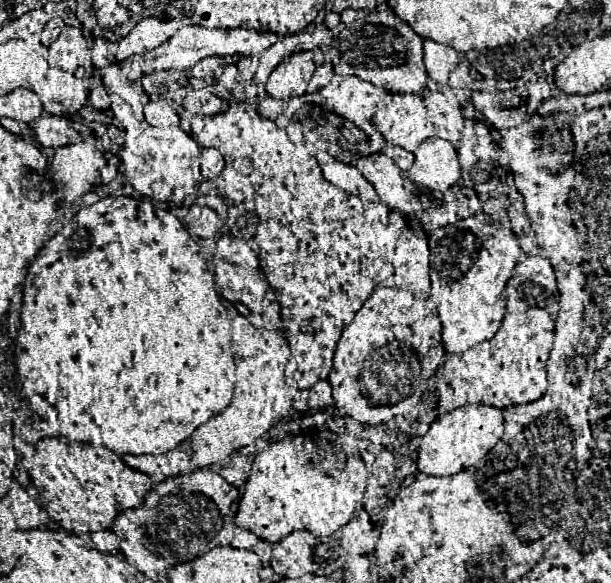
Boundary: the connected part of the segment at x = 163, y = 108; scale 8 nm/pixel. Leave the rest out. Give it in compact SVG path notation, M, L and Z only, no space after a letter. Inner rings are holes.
M162 98L150 100L144 106L144 118L150 126L158 126L158 128L174 128L180 124L180 116Z

